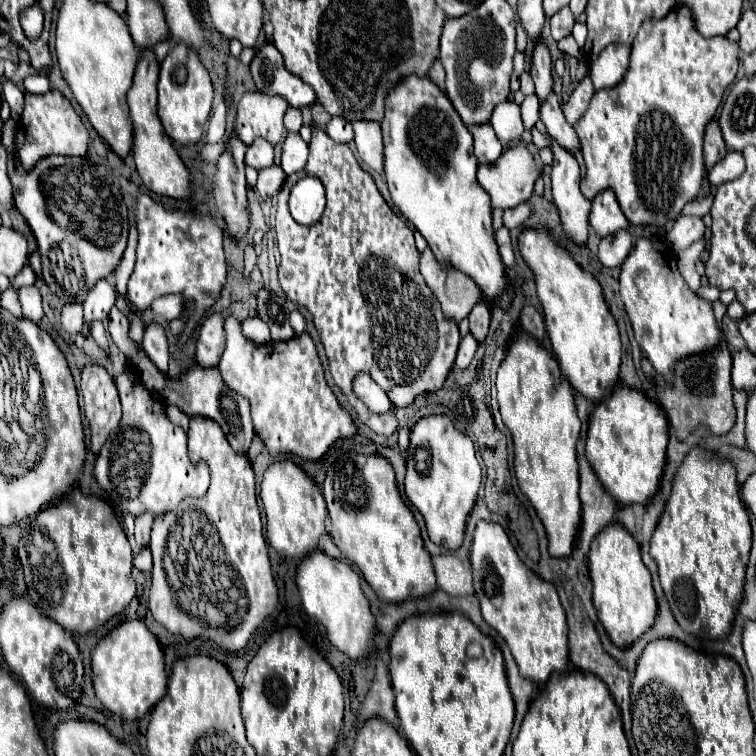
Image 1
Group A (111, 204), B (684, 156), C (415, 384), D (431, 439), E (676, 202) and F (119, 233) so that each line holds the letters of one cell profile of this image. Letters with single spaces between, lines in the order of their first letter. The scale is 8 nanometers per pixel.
A F
B E
C
D

